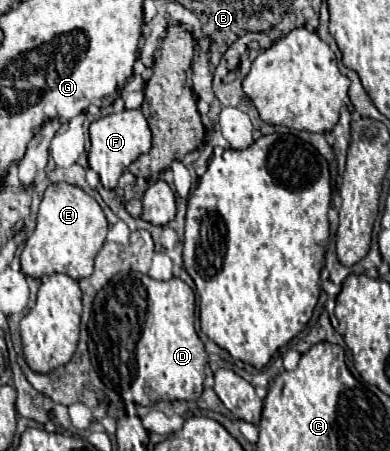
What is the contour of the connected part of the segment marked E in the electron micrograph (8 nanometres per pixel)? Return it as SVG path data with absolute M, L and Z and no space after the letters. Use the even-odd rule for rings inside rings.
M67 182L51 184L45 190L45 196L39 206L37 228L27 238L25 248L19 256L21 270L25 276L31 276L35 280L41 280L43 276L51 276L57 272L63 272L73 280L89 278L93 272L95 256L105 244L105 236L107 218L95 198Z

